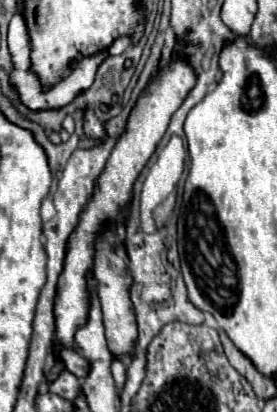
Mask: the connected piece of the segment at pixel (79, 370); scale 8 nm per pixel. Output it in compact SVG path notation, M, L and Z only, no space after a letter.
M72 348L62 350L62 360L64 360L66 368L68 368L68 370L70 370L74 376L78 376L78 378L88 376L90 364L88 364L88 360L86 360L84 356L80 356L80 352L74 352Z

